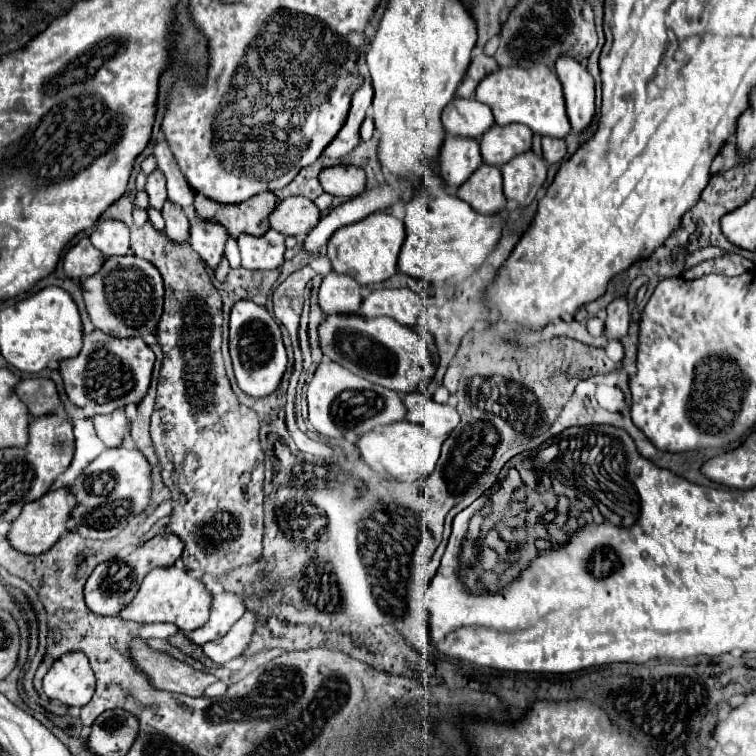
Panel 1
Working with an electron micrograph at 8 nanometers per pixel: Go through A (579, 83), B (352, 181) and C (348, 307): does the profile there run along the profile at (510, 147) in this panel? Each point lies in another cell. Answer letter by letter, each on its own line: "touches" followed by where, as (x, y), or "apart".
A: apart
B: apart
C: apart

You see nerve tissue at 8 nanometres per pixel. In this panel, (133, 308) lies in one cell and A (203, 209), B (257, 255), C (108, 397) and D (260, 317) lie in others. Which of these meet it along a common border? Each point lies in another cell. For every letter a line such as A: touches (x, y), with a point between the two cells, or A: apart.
A: apart
B: apart
C: touches (117, 336)
D: apart

